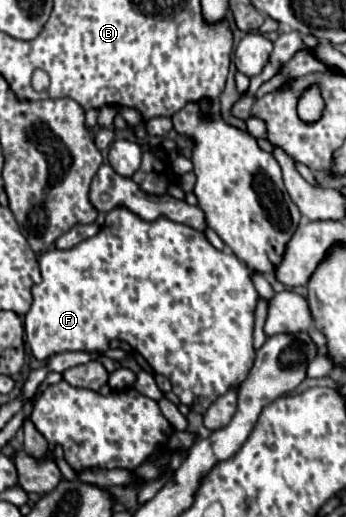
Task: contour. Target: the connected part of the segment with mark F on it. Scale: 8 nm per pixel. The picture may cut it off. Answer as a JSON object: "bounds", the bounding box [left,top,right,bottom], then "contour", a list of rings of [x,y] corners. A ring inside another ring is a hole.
{"bounds":[25,209,257,413],"contour":[[[113,209],[107,213],[105,225],[101,227],[99,235],[91,237],[91,241],[81,241],[79,245],[75,245],[75,249],[51,249],[39,255],[39,265],[41,265],[41,275],[43,281],[39,285],[33,287],[33,303],[31,309],[25,315],[25,333],[27,333],[27,341],[31,345],[31,351],[37,359],[49,359],[55,353],[65,353],[65,351],[85,351],[85,353],[103,353],[107,351],[110,342],[113,339],[119,341],[127,341],[131,345],[133,351],[141,353],[145,357],[145,361],[153,367],[155,373],[165,375],[171,385],[173,385],[173,393],[181,399],[181,403],[185,403],[187,407],[191,407],[197,413],[205,413],[209,409],[209,405],[225,395],[229,389],[237,389],[249,375],[251,365],[255,363],[255,347],[253,347],[253,313],[255,313],[255,303],[257,303],[257,291],[251,283],[251,275],[249,275],[249,267],[245,263],[241,263],[231,251],[217,251],[201,231],[183,225],[183,223],[175,223],[169,221],[165,217],[159,217],[153,223],[147,223],[143,219],[139,219],[137,215],[133,215],[127,209]]]}

